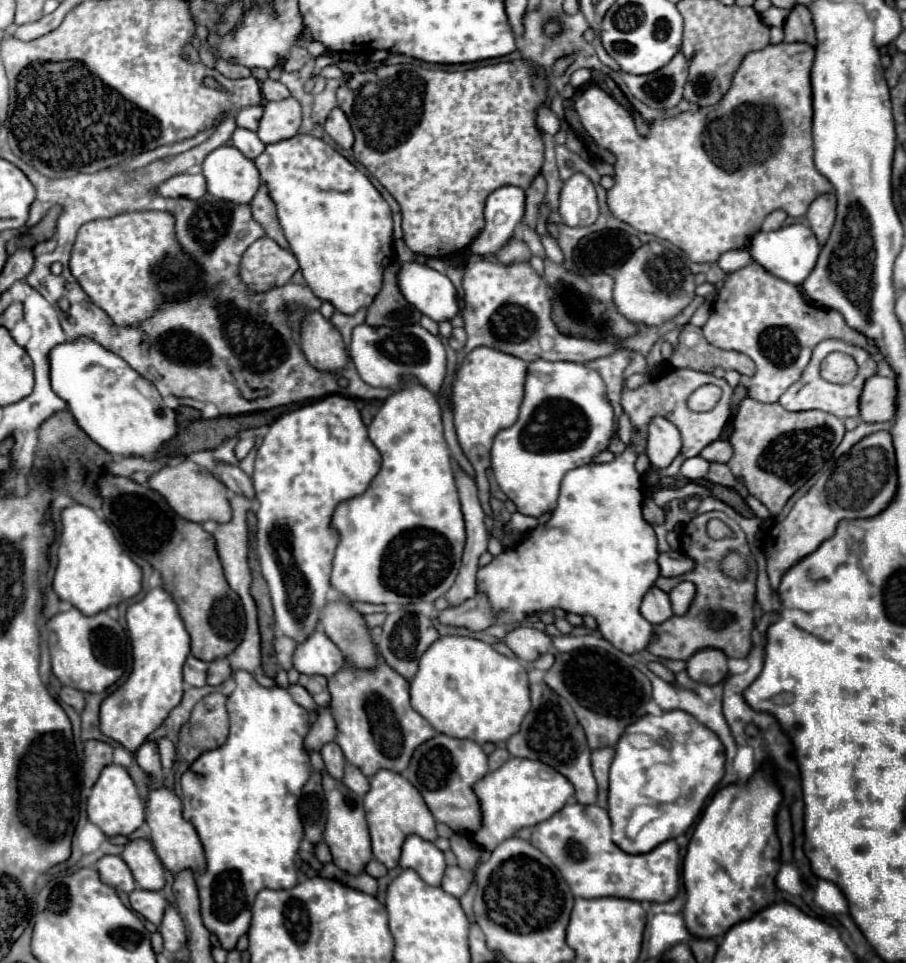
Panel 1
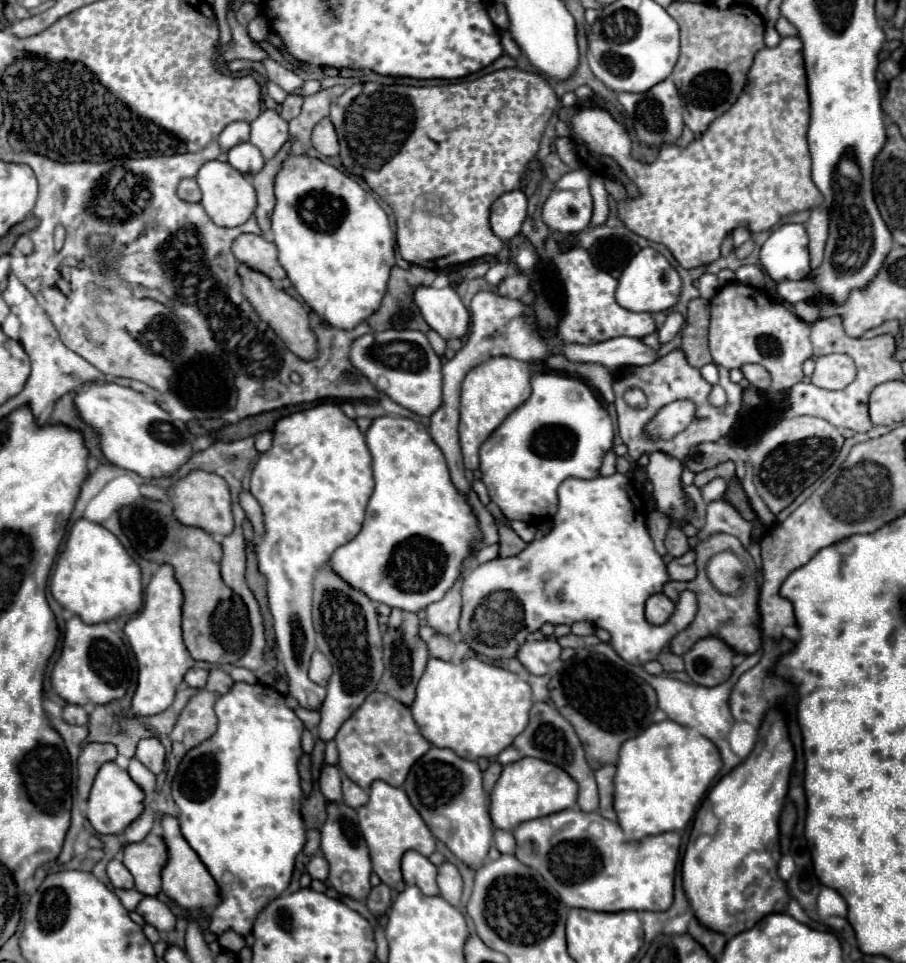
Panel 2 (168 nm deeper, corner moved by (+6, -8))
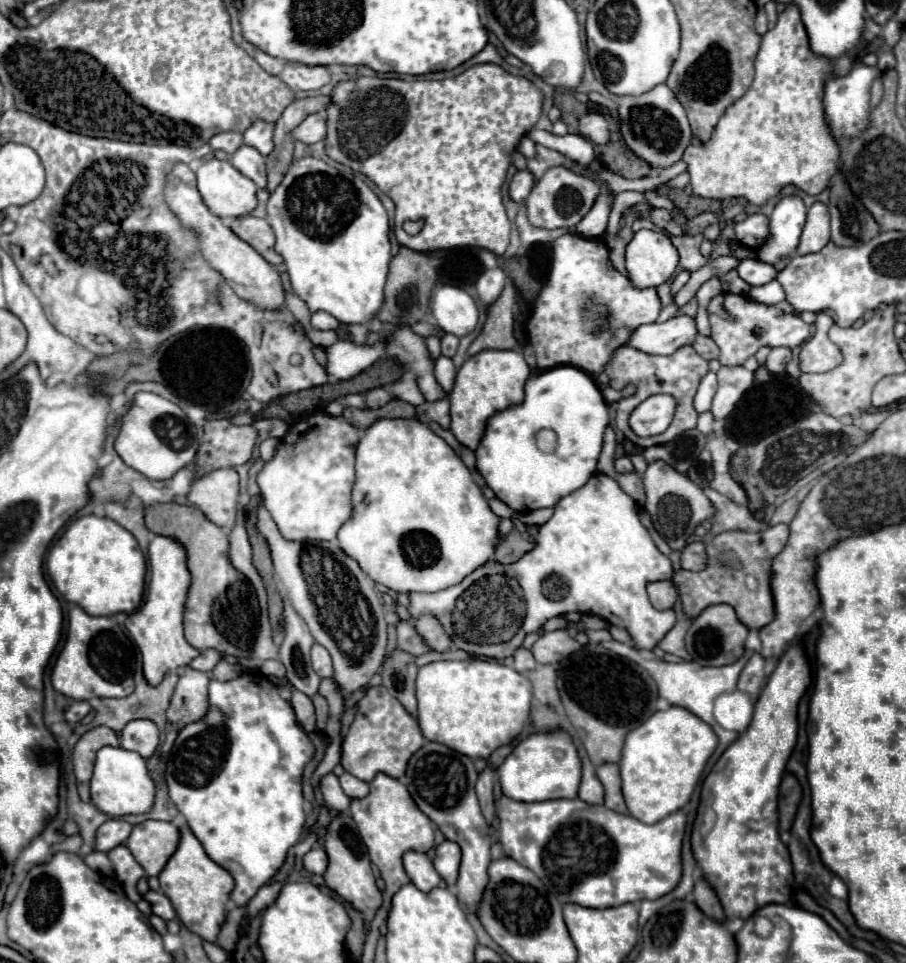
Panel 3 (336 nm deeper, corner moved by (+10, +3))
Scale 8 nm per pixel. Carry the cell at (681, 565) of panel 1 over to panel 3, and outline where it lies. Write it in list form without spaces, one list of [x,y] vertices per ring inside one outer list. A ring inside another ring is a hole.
[[[690,543],[680,551],[680,567],[688,571],[700,571],[704,569],[706,555],[704,555],[704,543]]]

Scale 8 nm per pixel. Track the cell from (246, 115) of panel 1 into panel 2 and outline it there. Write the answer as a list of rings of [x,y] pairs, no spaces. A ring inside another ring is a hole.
[[[232,122],[220,134],[218,146],[222,148],[222,152],[228,152],[232,146],[236,146],[240,142],[248,142],[248,136],[250,136],[250,124],[246,124],[246,122]]]

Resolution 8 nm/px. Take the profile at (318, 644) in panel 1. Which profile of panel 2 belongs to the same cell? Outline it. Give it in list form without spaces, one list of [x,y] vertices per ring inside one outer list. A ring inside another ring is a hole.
[[[316,650],[314,656],[312,656],[312,664],[310,664],[310,680],[316,682],[316,684],[320,684],[320,686],[326,686],[328,680],[330,680],[330,676],[332,676],[330,662],[324,658],[322,652]]]

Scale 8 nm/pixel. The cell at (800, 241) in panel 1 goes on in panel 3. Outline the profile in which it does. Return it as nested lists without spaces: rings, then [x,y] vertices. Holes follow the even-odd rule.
[[[784,197],[770,215],[770,235],[768,239],[758,247],[758,259],[766,263],[778,263],[780,259],[790,259],[800,243],[800,235],[806,223],[806,207],[800,197]]]

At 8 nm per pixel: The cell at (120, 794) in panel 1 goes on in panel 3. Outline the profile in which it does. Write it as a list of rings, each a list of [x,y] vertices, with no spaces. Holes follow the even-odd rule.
[[[102,747],[96,755],[94,775],[90,781],[90,797],[98,811],[110,817],[124,817],[130,813],[144,813],[154,803],[154,781],[146,769],[146,761],[134,751],[122,747]]]

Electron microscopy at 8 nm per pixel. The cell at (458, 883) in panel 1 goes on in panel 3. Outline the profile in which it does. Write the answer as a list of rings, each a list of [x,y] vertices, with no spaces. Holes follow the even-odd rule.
[[[444,841],[442,845],[438,845],[434,857],[434,869],[448,885],[454,885],[460,871],[460,847],[456,847],[456,843],[452,841]]]

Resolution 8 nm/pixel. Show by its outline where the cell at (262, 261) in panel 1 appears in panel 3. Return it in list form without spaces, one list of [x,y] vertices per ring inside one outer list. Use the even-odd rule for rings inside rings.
[[[252,215],[246,217],[236,217],[228,223],[228,227],[250,247],[254,247],[268,263],[280,265],[282,257],[274,251],[274,235],[272,227],[268,225],[266,219],[258,219]]]

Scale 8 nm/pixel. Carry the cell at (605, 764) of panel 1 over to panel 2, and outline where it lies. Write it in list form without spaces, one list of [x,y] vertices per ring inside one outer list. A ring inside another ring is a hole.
[[[602,766],[596,772],[596,782],[598,782],[598,790],[600,790],[600,814],[608,820],[616,820],[616,812],[614,812],[614,774],[616,774],[616,766]]]

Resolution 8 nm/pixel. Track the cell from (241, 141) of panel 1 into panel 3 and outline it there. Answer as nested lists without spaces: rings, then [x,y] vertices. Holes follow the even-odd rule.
[[[242,145],[232,157],[230,163],[244,173],[246,177],[250,177],[258,187],[264,187],[266,183],[266,169],[264,169],[264,155],[260,155],[258,149],[250,147],[250,145]]]

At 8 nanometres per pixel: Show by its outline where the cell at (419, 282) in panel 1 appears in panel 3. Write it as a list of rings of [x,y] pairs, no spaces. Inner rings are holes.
[[[438,285],[430,297],[430,309],[436,325],[444,333],[464,337],[474,331],[478,321],[478,309],[474,299],[454,285]]]

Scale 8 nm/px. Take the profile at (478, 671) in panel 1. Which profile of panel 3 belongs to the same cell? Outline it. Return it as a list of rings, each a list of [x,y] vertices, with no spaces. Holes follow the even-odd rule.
[[[466,659],[466,661],[434,661],[420,667],[416,677],[416,699],[418,699],[418,723],[422,735],[428,741],[444,743],[454,751],[460,751],[468,757],[484,757],[488,759],[490,753],[510,743],[528,721],[528,711],[532,703],[532,683],[522,673],[514,671],[512,667],[500,665],[490,659]]]

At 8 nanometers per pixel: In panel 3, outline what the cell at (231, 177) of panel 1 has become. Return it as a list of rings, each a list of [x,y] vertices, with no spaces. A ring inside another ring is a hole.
[[[208,159],[202,163],[202,167],[196,171],[198,179],[198,191],[202,195],[202,201],[206,207],[218,215],[218,217],[242,217],[248,215],[256,207],[256,185],[252,179],[244,177],[230,161],[220,159]]]

